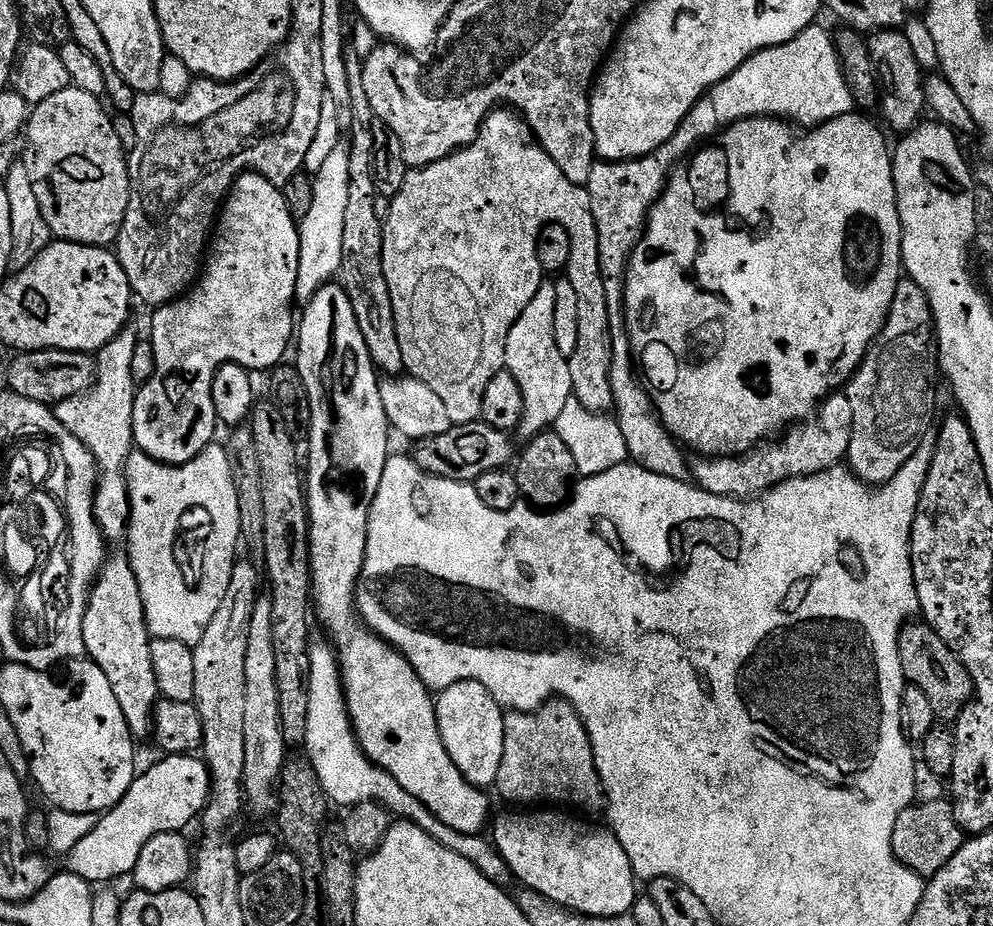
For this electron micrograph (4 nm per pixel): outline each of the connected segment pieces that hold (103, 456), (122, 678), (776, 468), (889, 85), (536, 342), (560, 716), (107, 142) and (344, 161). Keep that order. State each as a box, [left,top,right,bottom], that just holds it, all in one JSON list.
[[54,326,138,541],[79,555,161,741],[694,394,854,500],[867,30,926,134],[504,282,572,438],[494,698,605,814],[22,86,130,248],[299,143,350,262]]

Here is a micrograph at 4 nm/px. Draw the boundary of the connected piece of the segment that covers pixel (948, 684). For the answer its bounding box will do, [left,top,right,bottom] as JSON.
[898,622,972,721]

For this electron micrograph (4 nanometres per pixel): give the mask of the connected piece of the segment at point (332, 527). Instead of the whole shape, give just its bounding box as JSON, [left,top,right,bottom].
[294,283,489,834]

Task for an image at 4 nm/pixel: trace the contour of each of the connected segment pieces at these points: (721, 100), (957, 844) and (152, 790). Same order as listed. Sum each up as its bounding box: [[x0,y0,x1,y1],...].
[[710,27,853,130],[892,799,966,878],[70,754,212,886]]

